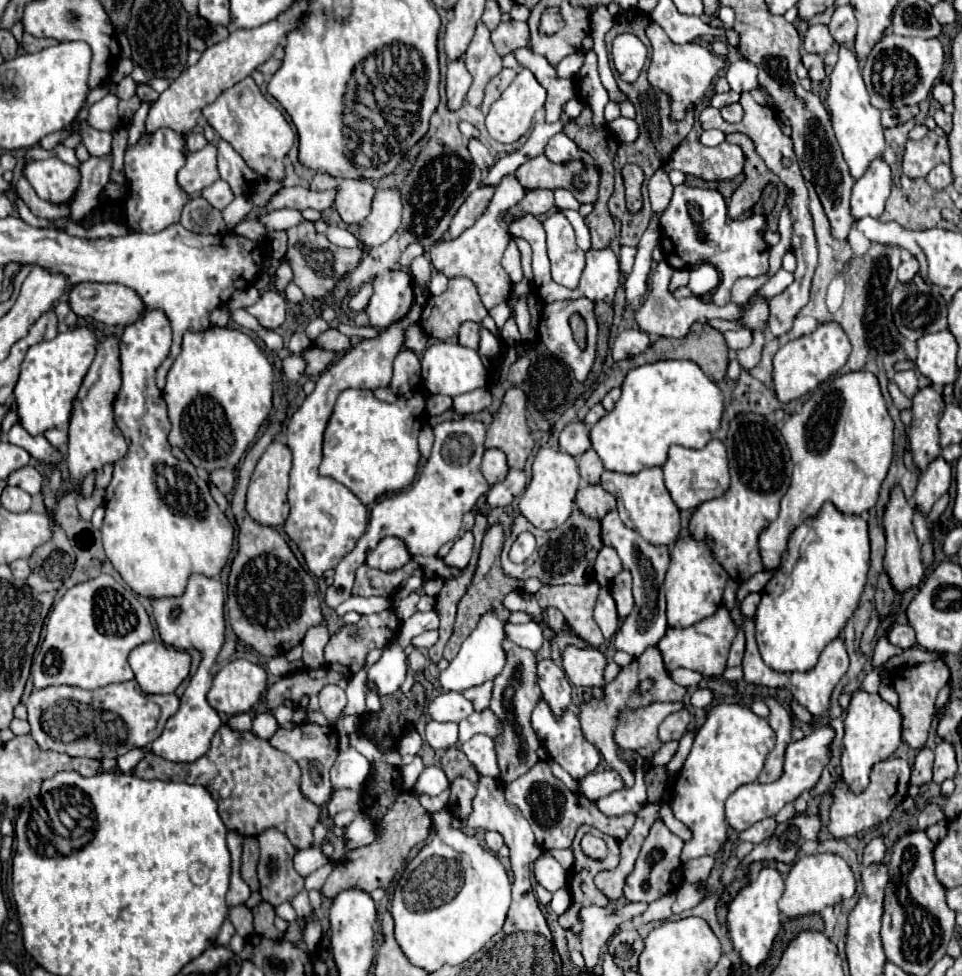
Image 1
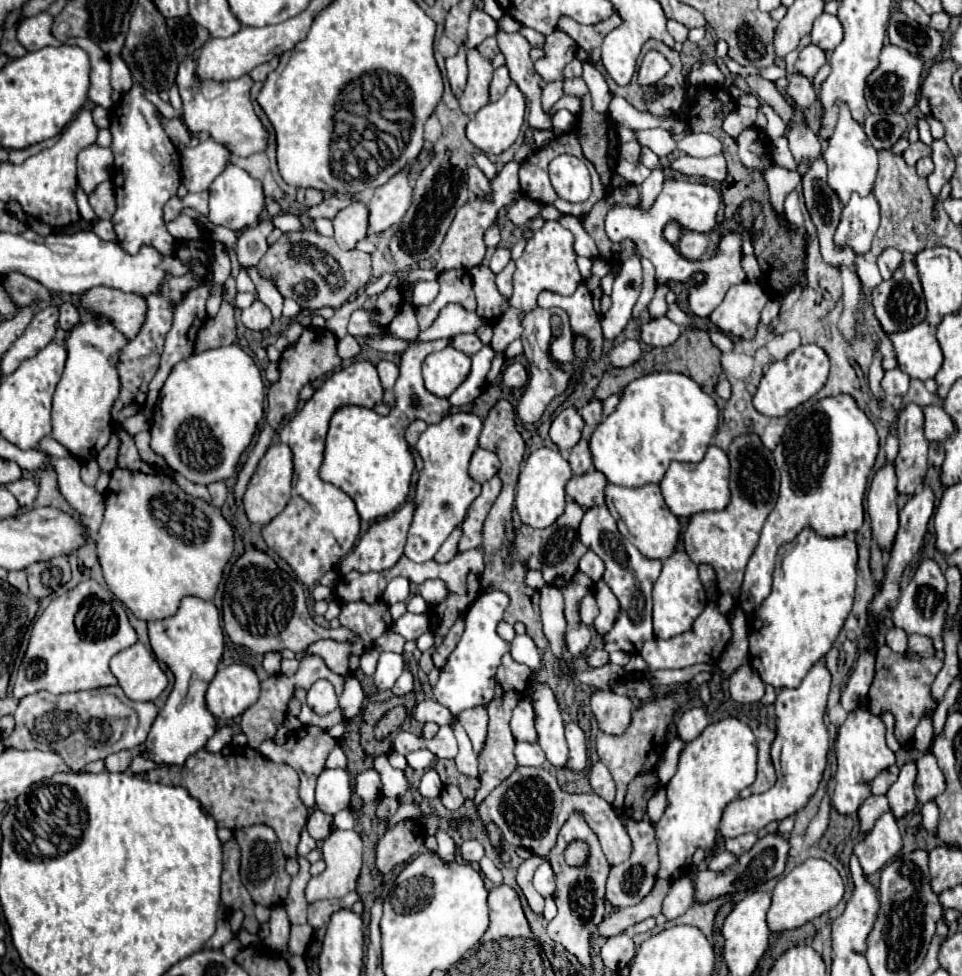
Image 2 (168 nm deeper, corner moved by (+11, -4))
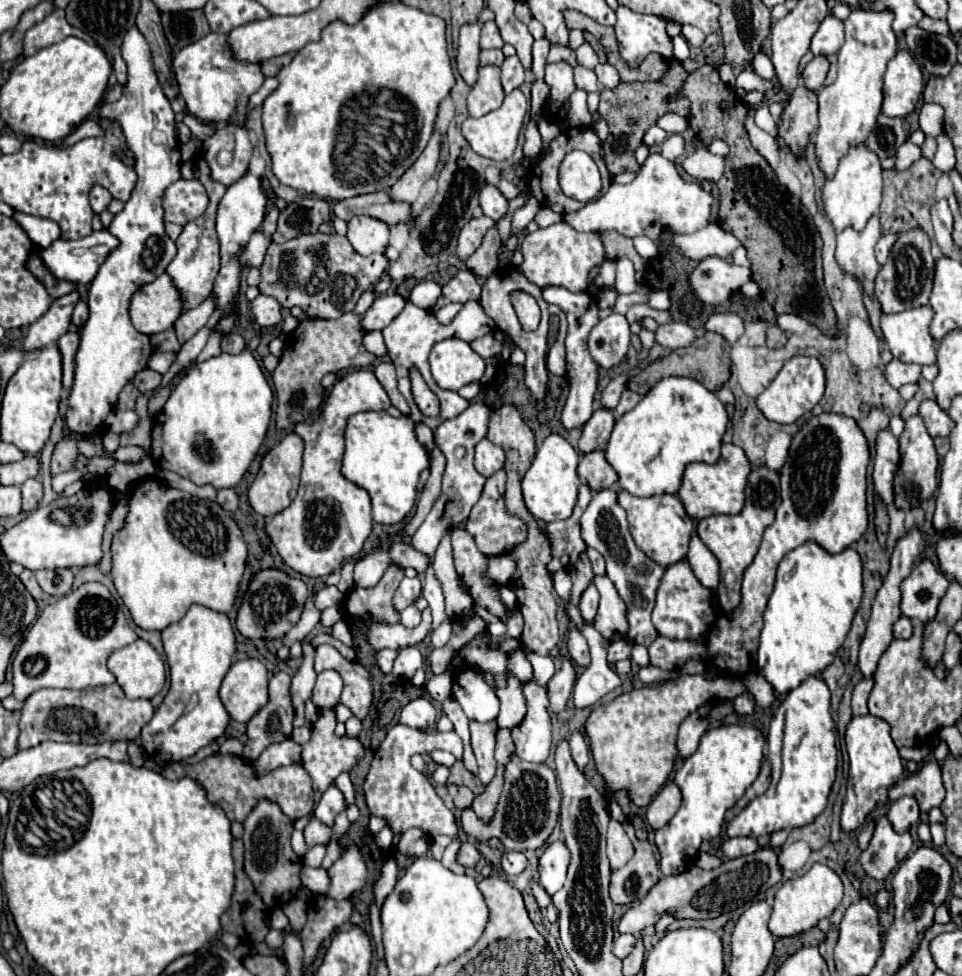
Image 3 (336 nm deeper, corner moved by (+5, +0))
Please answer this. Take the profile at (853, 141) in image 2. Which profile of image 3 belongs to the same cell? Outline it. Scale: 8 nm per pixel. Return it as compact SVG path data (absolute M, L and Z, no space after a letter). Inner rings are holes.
M867 143L851 147L847 155L839 161L839 167L833 179L827 179L823 185L823 211L831 225L837 231L843 231L847 225L855 229L863 229L871 215L879 213L881 193L883 193L883 177L881 177L881 159L869 151Z

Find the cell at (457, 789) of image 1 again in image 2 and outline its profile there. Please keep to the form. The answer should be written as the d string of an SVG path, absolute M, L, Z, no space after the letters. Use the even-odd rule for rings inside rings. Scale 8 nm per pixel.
M455 785L443 787L443 791L441 791L441 801L443 801L443 805L445 805L449 811L457 811L457 809L465 803L459 787L455 787Z

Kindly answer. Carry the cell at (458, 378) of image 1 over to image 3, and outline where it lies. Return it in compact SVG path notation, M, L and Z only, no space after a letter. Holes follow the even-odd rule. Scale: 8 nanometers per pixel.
M445 339L437 343L431 349L429 363L435 383L449 391L459 391L463 385L479 381L485 371L485 359L461 339Z

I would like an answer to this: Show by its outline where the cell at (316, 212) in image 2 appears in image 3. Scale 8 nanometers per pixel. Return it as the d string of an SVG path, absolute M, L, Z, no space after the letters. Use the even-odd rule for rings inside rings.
M385 191L357 195L351 199L341 199L335 203L333 213L343 221L349 221L353 215L371 215L389 225L393 223L411 223L411 205L395 203Z

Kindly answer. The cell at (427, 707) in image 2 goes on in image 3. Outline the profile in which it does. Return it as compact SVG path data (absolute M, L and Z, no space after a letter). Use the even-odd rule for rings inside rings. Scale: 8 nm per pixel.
M419 697L415 701L411 701L409 705L403 707L399 721L403 725L415 727L415 729L431 729L435 725L437 719L437 709L433 707L433 703L427 697Z

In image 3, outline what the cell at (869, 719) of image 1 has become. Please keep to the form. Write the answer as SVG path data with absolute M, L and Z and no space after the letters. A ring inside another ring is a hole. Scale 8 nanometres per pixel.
M875 715L853 717L845 733L847 753L849 753L849 781L847 797L841 809L841 827L847 831L857 829L865 817L875 809L877 803L887 801L887 789L901 777L903 763L899 751L891 739L891 727Z

